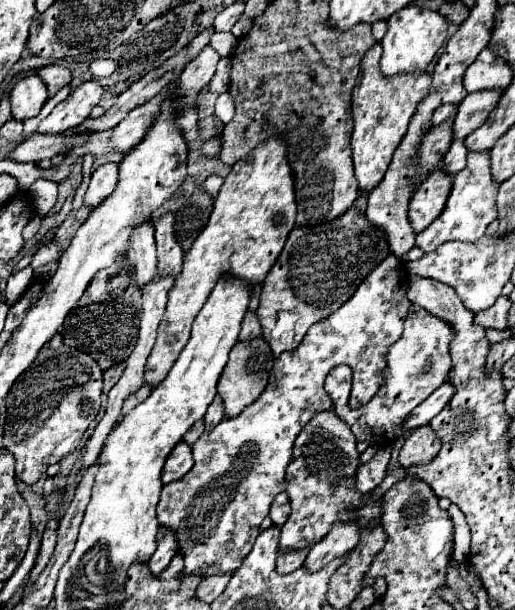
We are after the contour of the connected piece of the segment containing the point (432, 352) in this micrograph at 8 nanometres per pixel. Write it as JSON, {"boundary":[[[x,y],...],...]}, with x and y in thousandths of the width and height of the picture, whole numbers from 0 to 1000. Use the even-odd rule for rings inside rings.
{"boundary":[[[800,502],[800,511],[788,521],[784,548],[773,561],[757,567],[753,577],[753,600],[746,607],[746,630],[738,633],[738,643],[722,652],[722,662],[711,662],[699,669],[699,675],[683,675],[676,664],[683,623],[683,607],[674,608],[668,597],[649,600],[635,615],[629,628],[631,639],[649,659],[649,675],[660,689],[668,689],[680,705],[687,708],[691,721],[711,721],[722,731],[753,731],[761,728],[777,708],[784,685],[819,662],[850,633],[858,633],[874,610],[874,557],[882,551],[882,541],[835,511],[823,511],[812,502]],[[835,597],[835,610],[819,610],[823,600]],[[734,659],[753,659],[750,669],[738,669]],[[738,669],[738,672],[734,672]]]}

